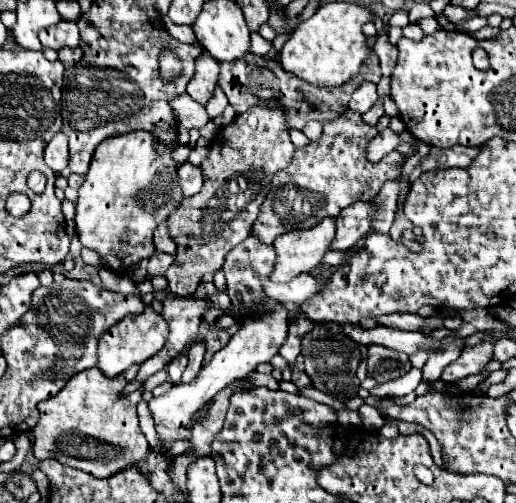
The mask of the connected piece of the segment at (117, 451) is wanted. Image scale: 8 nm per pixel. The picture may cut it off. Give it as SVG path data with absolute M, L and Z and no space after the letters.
M134 365L114 378L106 377L98 367L84 369L84 371L76 373L62 387L62 391L56 397L52 397L50 401L42 401L42 405L38 405L40 421L34 427L34 437L36 437L36 441L32 445L34 457L38 461L56 459L62 465L76 467L94 477L110 477L118 471L134 467L138 461L144 461L150 453L150 445L148 445L144 433L140 431L138 415L136 415L136 405L142 401L142 389L138 389L130 395L122 395L122 387L136 377L138 369L140 369L140 365Z

